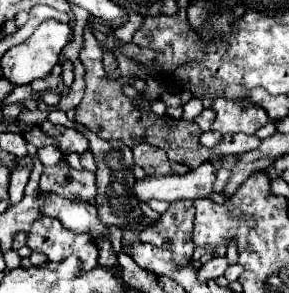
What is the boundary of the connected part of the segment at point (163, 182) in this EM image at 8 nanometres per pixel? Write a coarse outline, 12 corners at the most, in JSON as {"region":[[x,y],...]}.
{"region":[[215,167],[135,181],[139,201],[203,199],[213,193]]}

